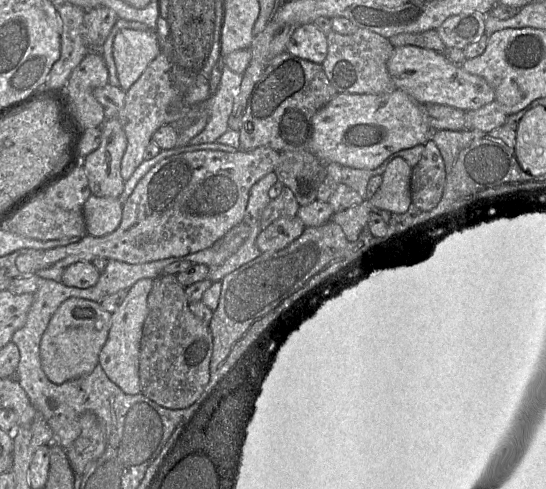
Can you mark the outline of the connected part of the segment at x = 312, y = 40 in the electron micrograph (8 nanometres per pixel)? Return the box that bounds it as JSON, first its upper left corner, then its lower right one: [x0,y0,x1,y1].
[287,23,327,64]

